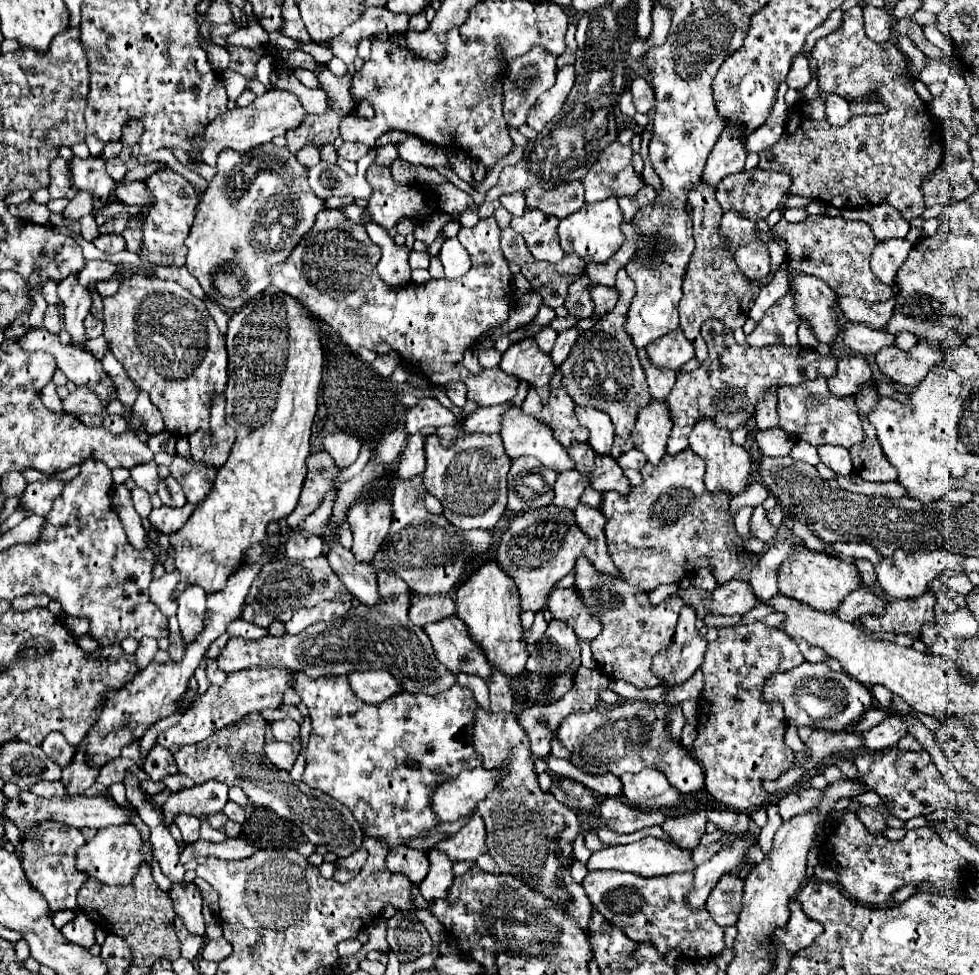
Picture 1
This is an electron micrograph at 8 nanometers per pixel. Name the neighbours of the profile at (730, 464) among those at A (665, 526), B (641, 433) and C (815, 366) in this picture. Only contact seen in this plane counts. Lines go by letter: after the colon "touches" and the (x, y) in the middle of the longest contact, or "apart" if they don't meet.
A: touches (704, 475)
B: apart
C: touches (703, 419)

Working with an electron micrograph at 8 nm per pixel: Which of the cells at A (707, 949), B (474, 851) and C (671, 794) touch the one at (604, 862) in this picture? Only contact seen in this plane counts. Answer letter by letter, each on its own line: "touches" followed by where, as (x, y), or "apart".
A: touches (641, 875)
B: apart
C: apart

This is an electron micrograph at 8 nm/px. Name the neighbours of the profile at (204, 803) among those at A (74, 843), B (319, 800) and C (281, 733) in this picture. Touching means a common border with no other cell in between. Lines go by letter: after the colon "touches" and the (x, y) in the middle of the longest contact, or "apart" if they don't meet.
A: apart
B: touches (214, 779)
C: apart

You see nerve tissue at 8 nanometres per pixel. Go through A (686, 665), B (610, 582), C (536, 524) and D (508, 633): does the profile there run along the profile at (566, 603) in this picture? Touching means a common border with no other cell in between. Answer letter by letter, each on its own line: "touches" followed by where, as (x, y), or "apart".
A: apart
B: touches (589, 611)
C: touches (548, 597)
D: apart

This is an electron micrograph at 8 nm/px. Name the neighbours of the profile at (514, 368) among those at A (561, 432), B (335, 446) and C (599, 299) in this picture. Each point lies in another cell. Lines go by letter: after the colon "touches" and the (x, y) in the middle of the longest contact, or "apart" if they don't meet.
A: touches (539, 395)
B: apart
C: apart

